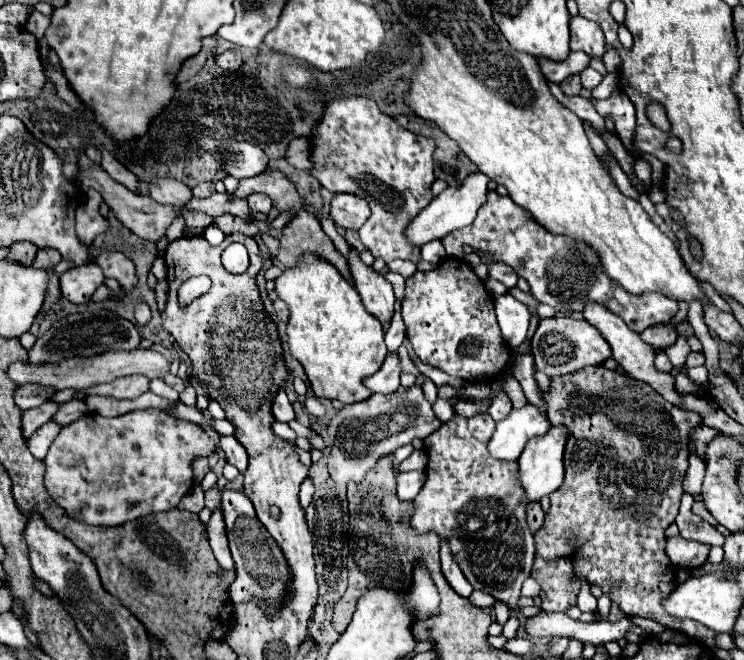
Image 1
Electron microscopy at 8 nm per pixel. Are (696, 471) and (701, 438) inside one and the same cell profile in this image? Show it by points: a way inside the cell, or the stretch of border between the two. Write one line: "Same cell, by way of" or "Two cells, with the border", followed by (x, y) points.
Two cells, with the border (690, 442), (693, 443), (693, 449), (696, 453), (696, 456), (698, 456), (698, 458), (701, 458), (705, 463)

